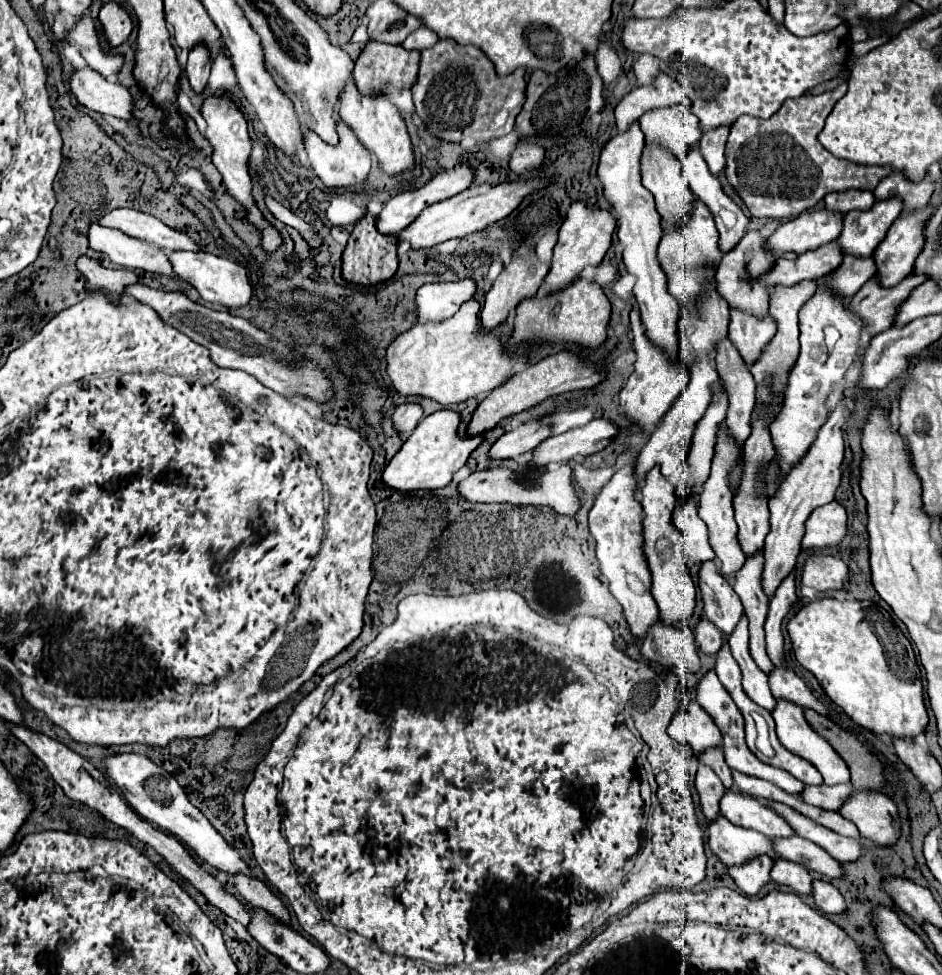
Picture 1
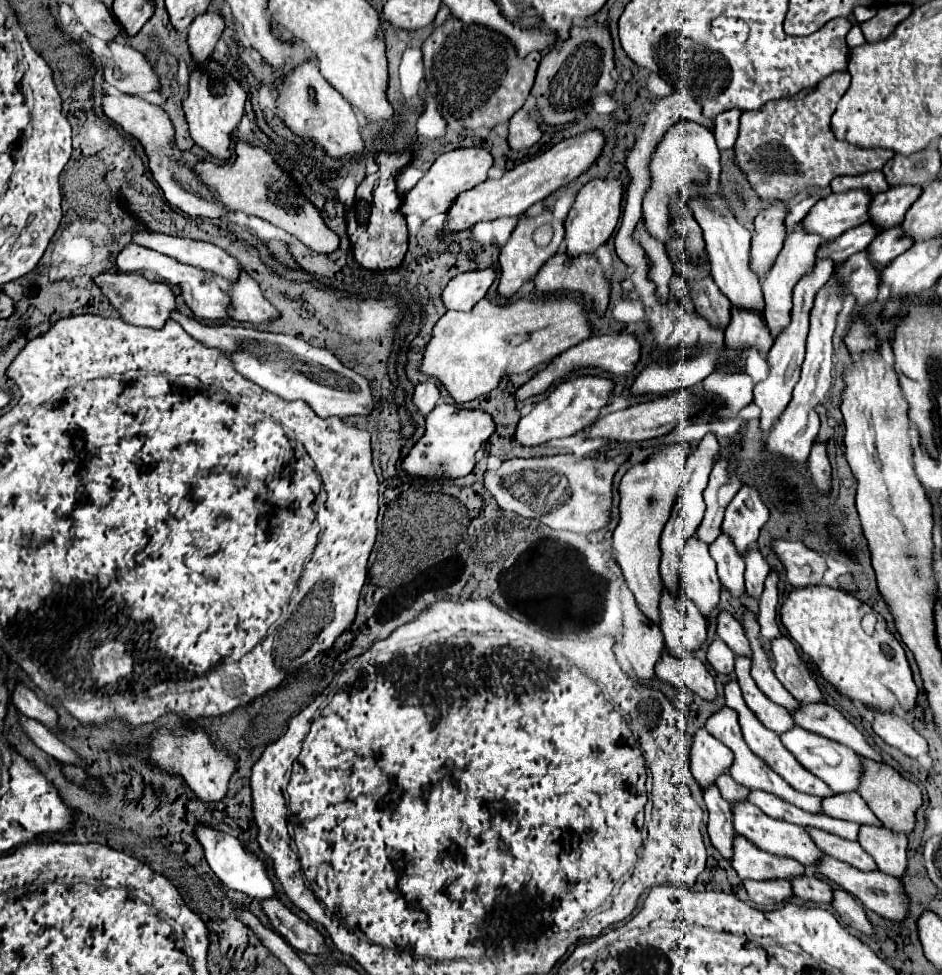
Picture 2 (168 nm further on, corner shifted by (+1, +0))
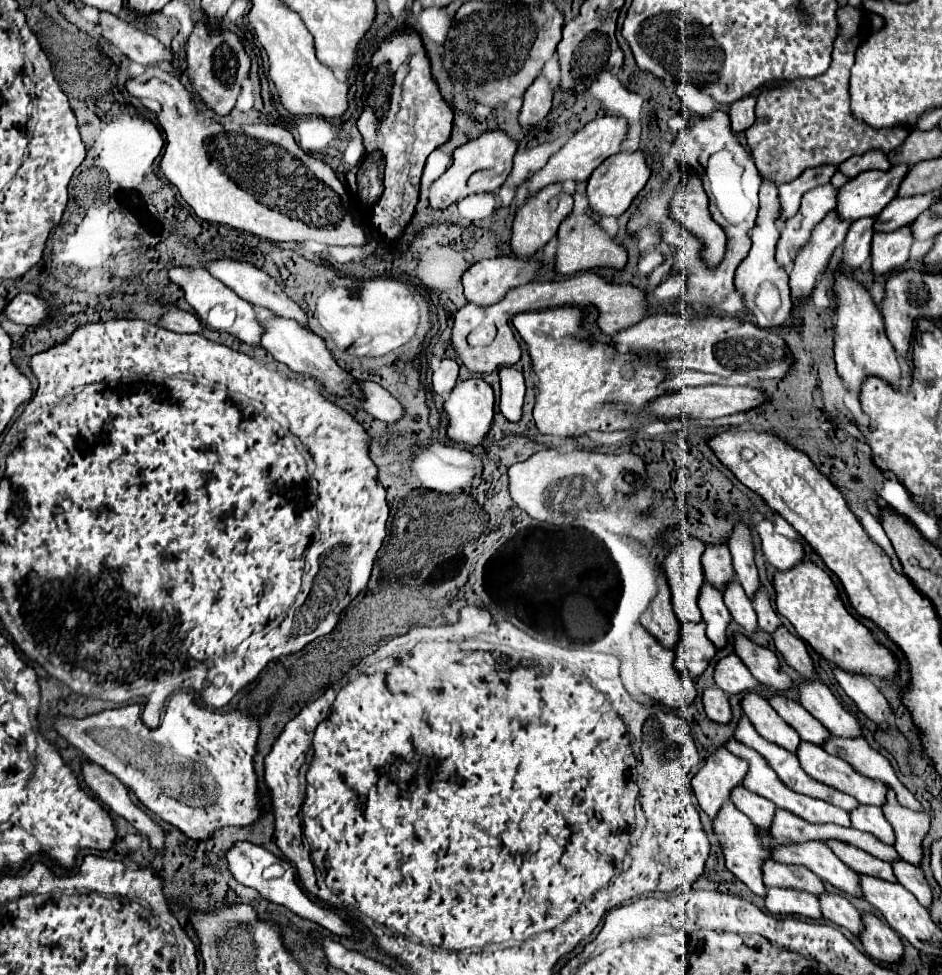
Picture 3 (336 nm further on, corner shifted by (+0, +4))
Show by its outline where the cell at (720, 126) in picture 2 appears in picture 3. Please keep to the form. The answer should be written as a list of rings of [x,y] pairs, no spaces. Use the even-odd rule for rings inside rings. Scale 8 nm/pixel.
[[[754,95],[732,103],[732,107],[730,107],[730,121],[732,121],[732,129],[736,133],[746,131],[756,121],[754,107],[756,107],[756,97]]]

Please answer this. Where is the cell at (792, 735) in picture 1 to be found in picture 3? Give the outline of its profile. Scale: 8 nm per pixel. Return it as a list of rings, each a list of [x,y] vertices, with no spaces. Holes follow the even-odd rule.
[[[800,743],[798,761],[806,775],[846,795],[852,795],[854,799],[858,799],[858,803],[876,807],[884,805],[886,787],[880,781],[858,775],[846,761],[826,753],[822,747],[816,747],[812,743]]]

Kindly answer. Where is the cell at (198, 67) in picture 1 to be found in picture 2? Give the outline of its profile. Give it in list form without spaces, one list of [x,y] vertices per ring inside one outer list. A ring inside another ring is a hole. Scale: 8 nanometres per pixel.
[[[207,11],[203,15],[199,15],[199,19],[195,19],[189,27],[189,53],[191,53],[191,61],[195,67],[203,67],[203,63],[211,57],[217,39],[223,33],[223,19],[219,13],[215,11]]]

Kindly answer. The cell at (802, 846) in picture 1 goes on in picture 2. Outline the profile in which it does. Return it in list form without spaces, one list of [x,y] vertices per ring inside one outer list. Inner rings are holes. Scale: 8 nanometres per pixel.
[[[823,855],[823,867],[819,867],[819,875],[825,875],[827,879],[831,879],[833,883],[837,883],[841,889],[845,889],[847,893],[851,893],[853,897],[861,899],[865,907],[873,909],[875,913],[891,919],[891,921],[903,921],[907,917],[907,897],[903,891],[903,885],[899,883],[899,879],[881,873],[881,871],[857,871],[855,867],[849,867],[843,861],[837,861],[833,857]]]

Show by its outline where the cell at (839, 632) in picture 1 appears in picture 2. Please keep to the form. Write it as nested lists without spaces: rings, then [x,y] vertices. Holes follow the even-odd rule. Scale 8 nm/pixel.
[[[827,585],[801,587],[789,593],[781,607],[781,623],[801,651],[811,657],[817,665],[821,677],[831,683],[843,697],[859,701],[861,705],[875,711],[893,711],[897,701],[901,701],[903,711],[911,711],[917,703],[917,685],[911,675],[909,661],[905,657],[901,641],[887,629],[885,619],[877,613],[873,631],[863,629],[863,615],[873,609],[847,595],[839,589]]]

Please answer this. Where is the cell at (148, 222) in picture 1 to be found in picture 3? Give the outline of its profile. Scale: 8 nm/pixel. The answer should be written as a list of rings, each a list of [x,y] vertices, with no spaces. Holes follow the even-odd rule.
[[[222,259],[222,261],[212,261],[212,263],[208,263],[206,269],[208,269],[216,279],[220,279],[226,287],[230,287],[238,297],[242,297],[244,301],[248,301],[248,303],[252,303],[252,305],[256,305],[256,307],[264,307],[264,309],[268,309],[270,313],[278,315],[278,317],[294,319],[296,323],[302,323],[304,329],[308,329],[306,313],[300,309],[300,305],[298,305],[296,301],[292,301],[292,299],[278,287],[278,283],[276,283],[270,275],[266,275],[266,273],[260,271],[260,269],[256,269],[254,265]]]

